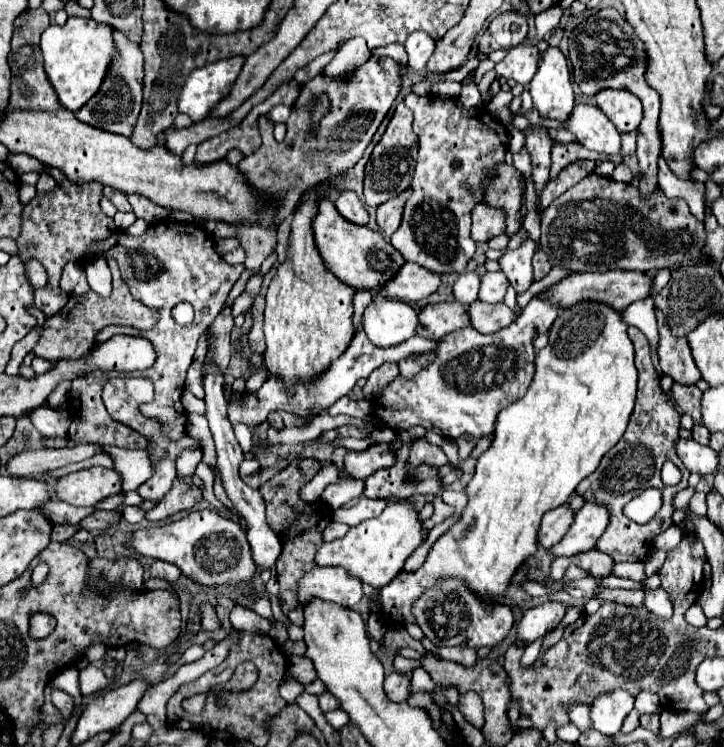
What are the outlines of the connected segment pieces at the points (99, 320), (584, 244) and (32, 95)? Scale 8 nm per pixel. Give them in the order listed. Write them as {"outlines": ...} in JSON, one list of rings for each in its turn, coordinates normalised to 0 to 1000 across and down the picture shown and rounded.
{"outlines":[[[[149,348],[149,356],[157,364],[157,388],[155,388],[155,394],[149,399],[141,399],[133,391],[122,391],[116,396],[97,396],[97,402],[86,412],[86,418],[80,418],[77,423],[72,423],[72,426],[66,426],[61,431],[58,452],[50,461],[50,466],[47,466],[47,474],[50,477],[55,477],[61,482],[69,482],[69,485],[77,485],[83,479],[110,479],[122,469],[130,466],[133,447],[144,436],[171,434],[171,436],[185,436],[191,442],[204,442],[204,439],[210,439],[218,431],[221,415],[204,412],[202,407],[196,407],[193,402],[188,402],[180,394],[174,378],[166,369],[166,361],[163,361],[160,348]]],[[[820,230],[771,262],[749,284],[746,300],[746,329],[757,337],[760,353],[785,364],[895,364],[923,353],[967,353],[967,332],[975,321],[972,300],[953,286],[948,268],[925,268],[912,257],[887,268],[881,252],[873,246],[851,244]]],[[[39,11],[33,13],[19,29],[19,48],[17,48],[17,70],[11,75],[17,91],[17,126],[14,126],[14,145],[39,145],[39,147],[66,147],[77,150],[86,147],[86,139],[72,118],[66,99],[61,96],[61,80],[55,70],[55,46],[69,35],[69,21],[58,11]]]]}

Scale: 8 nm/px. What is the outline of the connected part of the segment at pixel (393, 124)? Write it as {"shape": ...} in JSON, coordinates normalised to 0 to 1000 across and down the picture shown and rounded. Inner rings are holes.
{"shape":[[[550,139],[528,187],[517,195],[514,209],[506,220],[506,238],[503,238],[506,273],[522,276],[558,257],[569,244],[575,209],[577,209],[577,182],[569,174],[569,150],[558,139]]]}

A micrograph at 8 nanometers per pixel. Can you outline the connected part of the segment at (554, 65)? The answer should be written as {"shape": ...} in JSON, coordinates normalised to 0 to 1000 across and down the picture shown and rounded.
{"shape":[[[757,64],[749,72],[746,91],[732,110],[738,145],[746,155],[768,163],[782,163],[793,145],[793,120],[787,110],[785,83],[771,64]]]}

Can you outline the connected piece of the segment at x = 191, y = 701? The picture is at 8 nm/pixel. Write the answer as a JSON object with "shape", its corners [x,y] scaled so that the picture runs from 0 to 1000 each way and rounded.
{"shape":[[[273,929],[273,932],[265,932],[265,934],[257,934],[254,937],[257,953],[265,953],[265,956],[282,953],[282,942],[285,942],[285,932],[282,929]]]}

